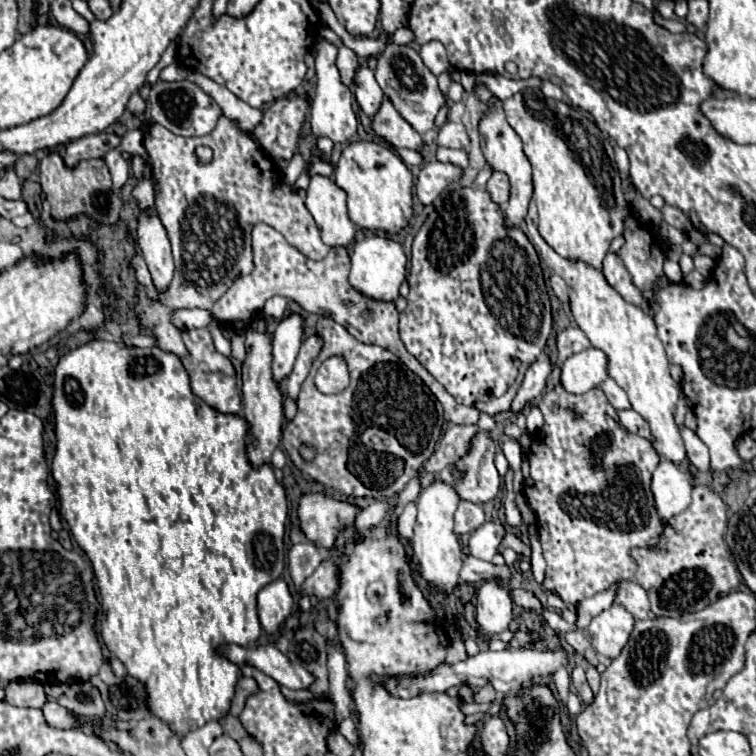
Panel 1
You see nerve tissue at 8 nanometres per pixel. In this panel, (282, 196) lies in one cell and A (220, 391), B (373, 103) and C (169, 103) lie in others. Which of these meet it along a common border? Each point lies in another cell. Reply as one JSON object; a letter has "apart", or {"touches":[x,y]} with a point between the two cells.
{"A":{"touches":[184,344]},"B":"apart","C":{"touches":[185,136]}}

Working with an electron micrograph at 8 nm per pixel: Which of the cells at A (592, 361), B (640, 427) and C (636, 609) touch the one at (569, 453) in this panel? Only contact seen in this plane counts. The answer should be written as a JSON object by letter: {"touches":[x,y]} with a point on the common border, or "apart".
{"A":{"touches":[575,393]},"B":{"touches":[631,432]},"C":{"touches":[625,579]}}

